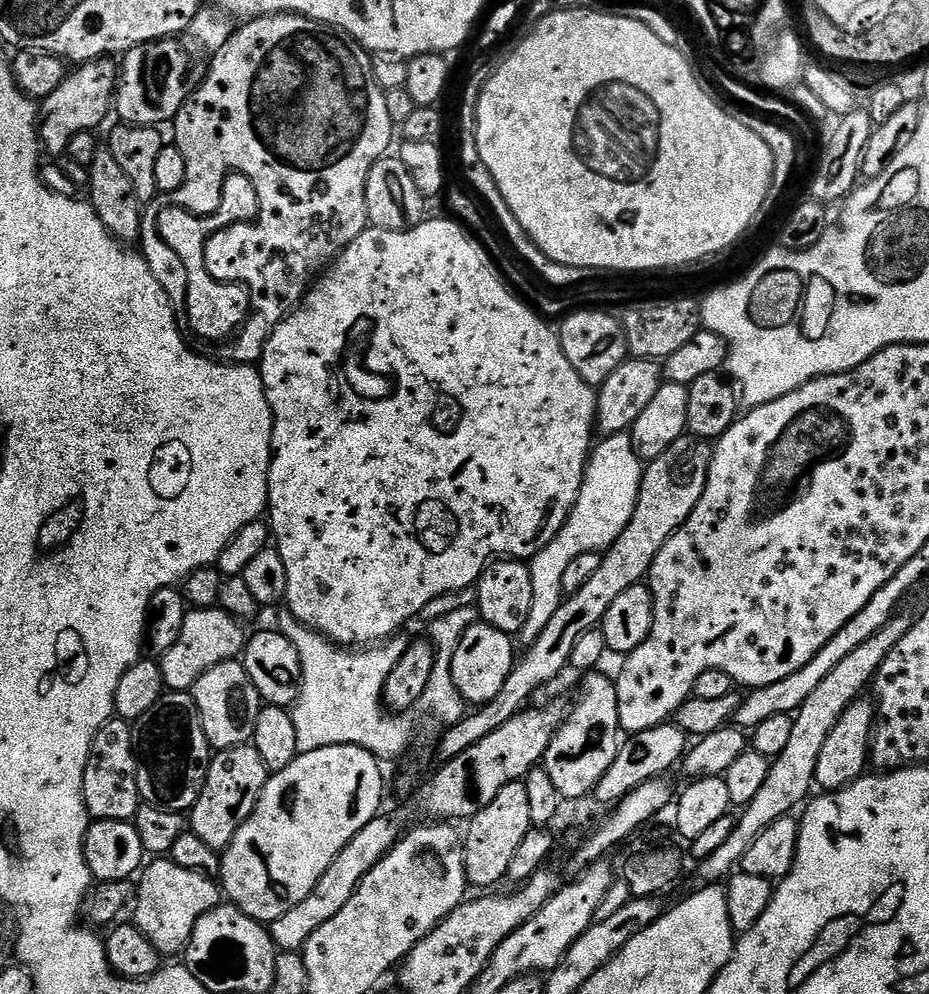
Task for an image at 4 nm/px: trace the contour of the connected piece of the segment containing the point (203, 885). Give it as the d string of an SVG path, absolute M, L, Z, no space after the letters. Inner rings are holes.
M156 858L151 863L138 876L134 923L138 931L154 942L161 957L179 957L188 947L190 934L198 918L222 903L222 888L216 880L206 878L194 870L185 870L171 858Z

